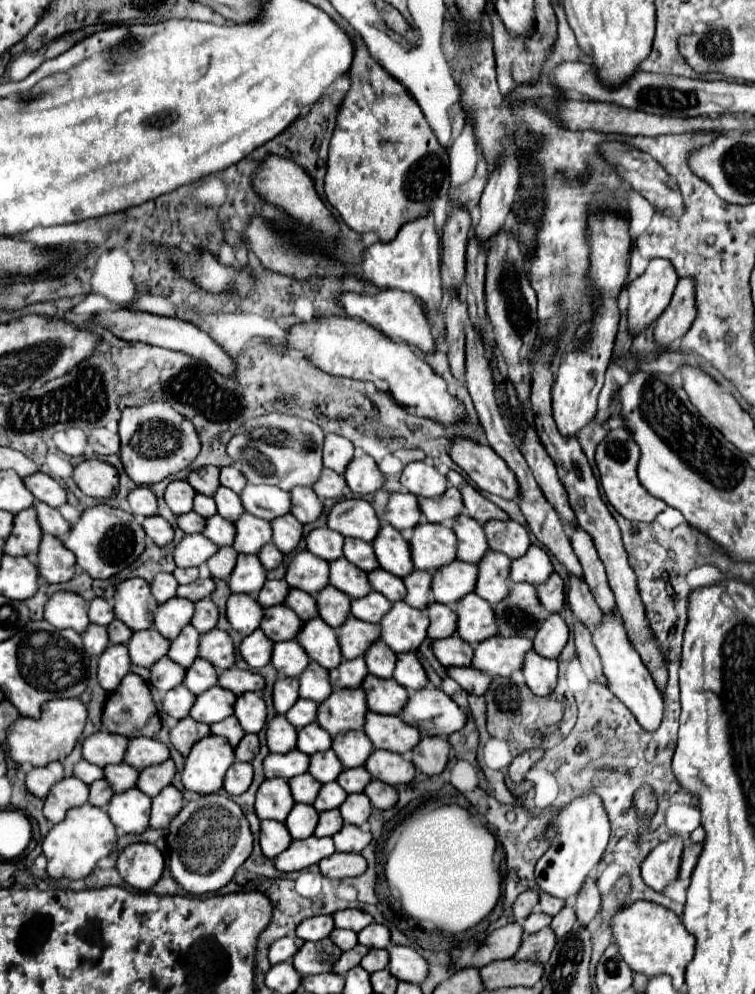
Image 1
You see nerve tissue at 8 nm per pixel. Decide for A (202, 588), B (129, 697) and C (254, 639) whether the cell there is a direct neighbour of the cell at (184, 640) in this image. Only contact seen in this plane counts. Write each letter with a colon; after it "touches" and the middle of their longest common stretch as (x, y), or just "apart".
A: apart
B: apart
C: apart

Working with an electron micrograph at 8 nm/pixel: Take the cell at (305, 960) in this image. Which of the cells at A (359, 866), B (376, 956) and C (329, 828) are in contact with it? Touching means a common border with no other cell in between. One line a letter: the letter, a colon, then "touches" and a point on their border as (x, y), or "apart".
A: apart
B: apart
C: apart

